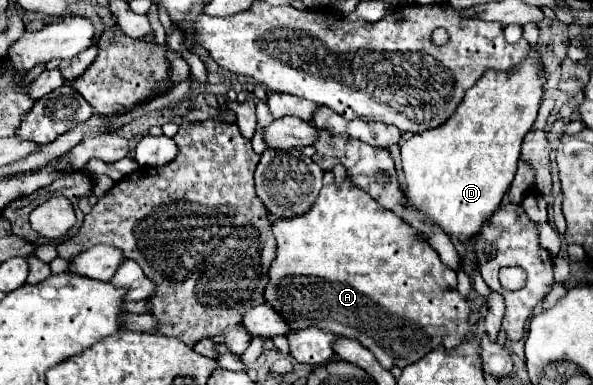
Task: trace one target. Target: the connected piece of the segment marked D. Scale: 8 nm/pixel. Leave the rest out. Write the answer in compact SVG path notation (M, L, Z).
M532 48L530 56L526 56L524 62L516 68L504 72L488 70L464 94L456 112L440 128L414 134L402 144L402 166L406 176L404 192L408 202L426 216L430 216L448 236L458 242L464 238L472 238L482 228L482 224L488 222L514 180L522 140L530 132L542 102L542 86L546 84L546 74L542 68L544 66L540 50Z

